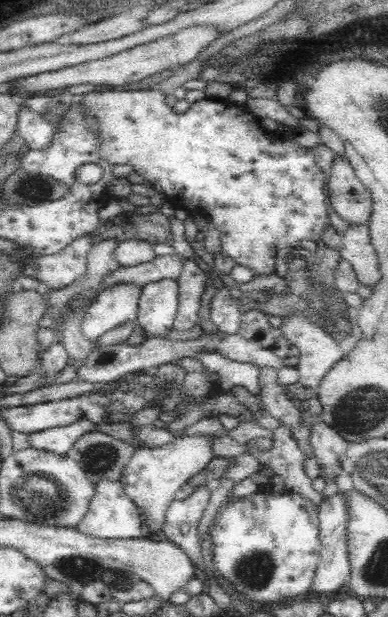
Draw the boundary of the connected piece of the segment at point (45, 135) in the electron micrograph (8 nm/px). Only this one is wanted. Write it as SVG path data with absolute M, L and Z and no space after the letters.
M21 105L16 116L16 130L29 147L42 149L50 141L55 127L29 105Z

